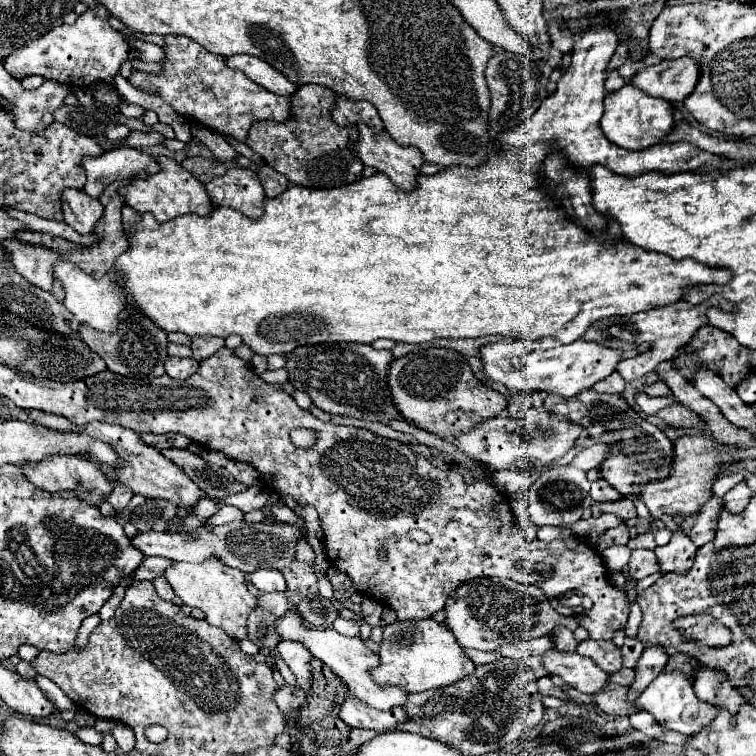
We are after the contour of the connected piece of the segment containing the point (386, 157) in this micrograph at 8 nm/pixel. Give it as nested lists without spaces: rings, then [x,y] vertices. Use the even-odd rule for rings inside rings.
[[[358,124],[358,130],[356,150],[364,166],[372,166],[386,174],[402,190],[414,190],[418,186],[420,166],[424,164],[422,152],[414,146],[396,144],[386,132],[384,136],[376,136],[366,124]]]

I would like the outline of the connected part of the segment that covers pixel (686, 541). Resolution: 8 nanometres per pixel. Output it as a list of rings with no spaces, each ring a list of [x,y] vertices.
[[[674,532],[666,546],[658,546],[654,552],[660,562],[660,572],[688,572],[694,564],[696,544],[682,532]]]

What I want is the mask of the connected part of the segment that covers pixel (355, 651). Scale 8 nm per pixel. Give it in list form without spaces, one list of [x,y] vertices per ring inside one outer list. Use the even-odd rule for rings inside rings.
[[[286,612],[286,616],[278,618],[278,634],[282,636],[282,640],[304,642],[306,648],[312,652],[312,656],[322,660],[330,670],[334,670],[334,674],[340,676],[346,682],[350,694],[360,698],[368,706],[378,708],[378,710],[388,710],[388,708],[406,704],[406,700],[408,700],[406,690],[396,688],[396,686],[380,686],[372,680],[370,672],[380,664],[380,658],[378,658],[378,654],[374,654],[372,650],[366,648],[366,644],[362,642],[360,636],[350,638],[350,636],[338,634],[336,630],[310,630],[310,628],[304,626],[304,620],[296,612]]]

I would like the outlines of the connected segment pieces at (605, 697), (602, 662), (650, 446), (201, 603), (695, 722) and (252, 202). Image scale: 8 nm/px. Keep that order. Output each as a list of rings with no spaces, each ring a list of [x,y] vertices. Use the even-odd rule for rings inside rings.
[[[610,684],[602,692],[594,694],[594,704],[602,712],[616,716],[630,716],[638,712],[638,706],[634,702],[628,702],[628,686],[618,686],[618,684]]]
[[[584,640],[578,644],[578,654],[590,658],[596,666],[606,670],[608,674],[614,674],[622,670],[622,654],[614,646],[614,642],[602,642],[602,640]]]
[[[644,422],[636,430],[634,440],[624,440],[610,448],[612,448],[610,456],[602,464],[602,478],[606,478],[624,496],[638,496],[642,486],[646,486],[648,482],[664,480],[670,476],[670,470],[674,464],[674,444],[654,424]]]
[[[206,560],[206,564],[172,564],[172,568],[166,570],[164,578],[170,582],[174,588],[176,596],[184,600],[186,606],[190,608],[200,608],[206,614],[206,622],[224,630],[228,636],[236,640],[246,638],[246,620],[248,614],[258,608],[256,596],[250,594],[246,586],[246,574],[226,568],[226,564],[218,564],[218,560]]]
[[[662,672],[660,676],[654,678],[654,682],[646,688],[646,692],[636,700],[640,708],[650,712],[654,720],[664,726],[664,730],[672,732],[682,732],[682,734],[696,734],[702,732],[718,714],[718,708],[712,704],[700,702],[692,690],[692,684],[686,680],[682,672]]]
[[[228,168],[226,176],[218,176],[206,184],[206,192],[214,206],[240,210],[244,216],[258,220],[264,210],[264,188],[250,168]]]

